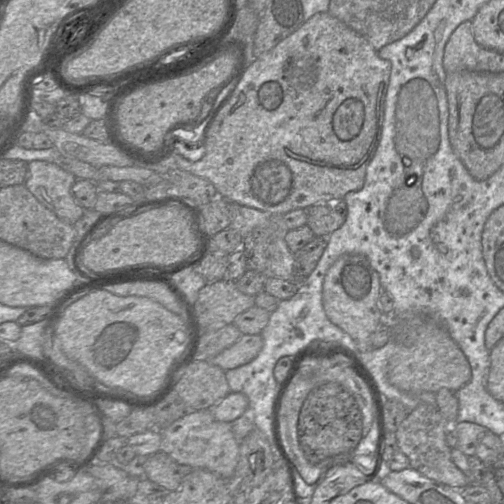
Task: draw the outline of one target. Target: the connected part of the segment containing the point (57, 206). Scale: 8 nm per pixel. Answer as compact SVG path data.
M31 161L24 181L26 188L59 219L74 225L84 208L75 200L72 187L77 178L70 172L47 161Z

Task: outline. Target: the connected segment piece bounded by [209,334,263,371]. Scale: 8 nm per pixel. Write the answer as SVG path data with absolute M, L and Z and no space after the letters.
M243 334L237 342L209 361L224 371L237 368L252 361L263 346L261 335Z

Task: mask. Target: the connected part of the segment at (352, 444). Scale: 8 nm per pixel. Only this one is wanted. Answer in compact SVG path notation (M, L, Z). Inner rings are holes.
M344 355L331 358L304 360L289 385L281 403L279 432L282 444L296 470L309 485L317 485L333 465L348 462L345 454L351 453L363 437L368 435L374 414L370 390L358 376Z

